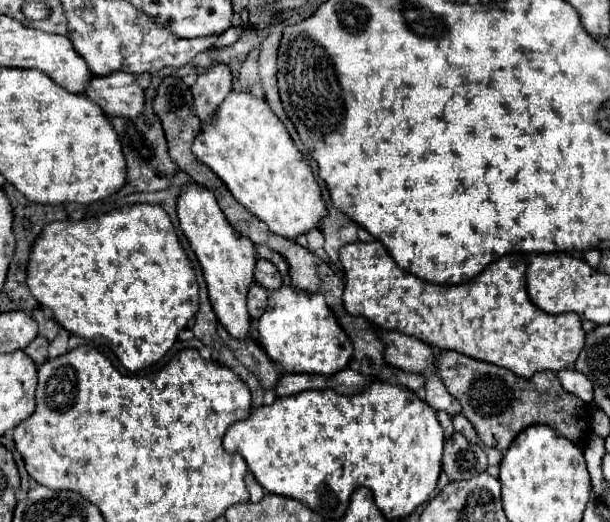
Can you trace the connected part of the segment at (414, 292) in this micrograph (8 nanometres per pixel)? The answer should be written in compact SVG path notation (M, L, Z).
M380 241L372 243L350 243L340 249L340 261L346 269L346 289L344 289L344 307L352 315L370 319L374 325L386 331L400 331L412 335L436 349L458 351L478 361L486 361L504 369L514 371L518 377L530 379L538 371L562 371L574 365L578 353L586 343L586 333L578 315L548 315L538 309L526 291L526 261L520 255L504 255L490 263L473 280L458 285L436 285L416 275L410 275L394 265L394 259L388 255L386 247Z

